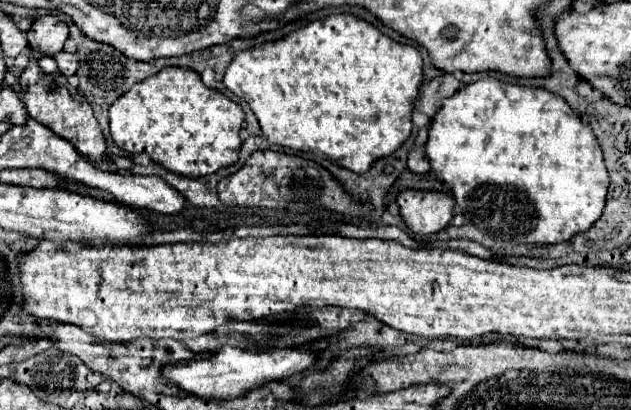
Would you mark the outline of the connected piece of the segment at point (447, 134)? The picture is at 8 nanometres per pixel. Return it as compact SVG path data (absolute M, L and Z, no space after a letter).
M492 77L480 79L476 83L470 83L470 85L462 87L460 91L456 91L456 95L444 99L442 107L432 117L430 129L428 129L428 141L424 145L424 151L426 151L426 159L430 161L432 173L436 175L438 181L442 181L442 183L446 183L450 187L458 207L464 213L464 219L468 223L476 225L478 229L482 229L484 233L490 233L494 239L500 239L500 241L508 241L508 243L540 243L540 245L542 243L568 241L576 233L586 231L588 227L592 227L592 223L602 215L602 209L604 209L604 203L606 203L608 171L604 167L604 159L602 159L602 151L600 151L600 145L596 141L596 135L592 133L592 129L588 125L582 125L580 117L570 109L570 105L560 95L554 95L554 93L550 93L546 89L502 83L502 81L492 79Z

